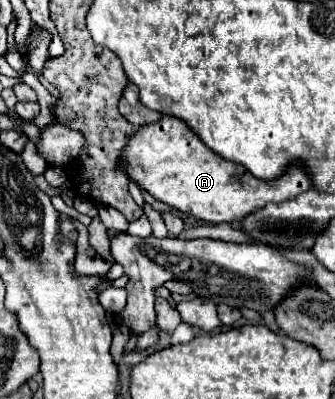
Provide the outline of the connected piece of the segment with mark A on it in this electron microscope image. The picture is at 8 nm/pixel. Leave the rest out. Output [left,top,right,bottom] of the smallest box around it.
[118,115,312,225]

